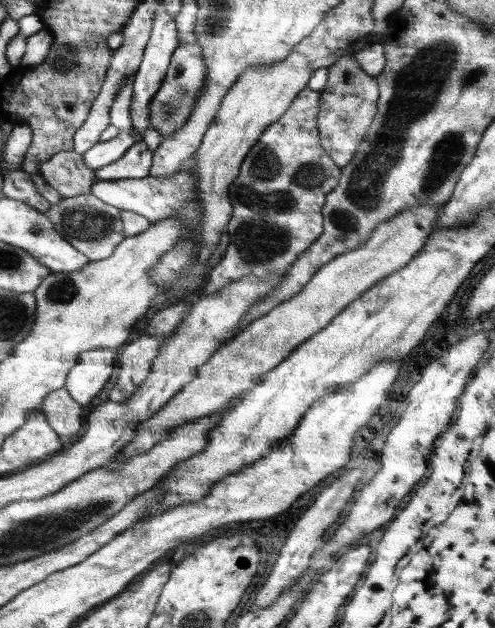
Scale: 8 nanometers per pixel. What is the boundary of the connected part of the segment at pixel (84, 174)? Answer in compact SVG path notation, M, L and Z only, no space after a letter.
M75 151L58 152L50 160L38 164L39 174L62 198L89 194L97 180L95 171L89 171L82 158L82 154Z

